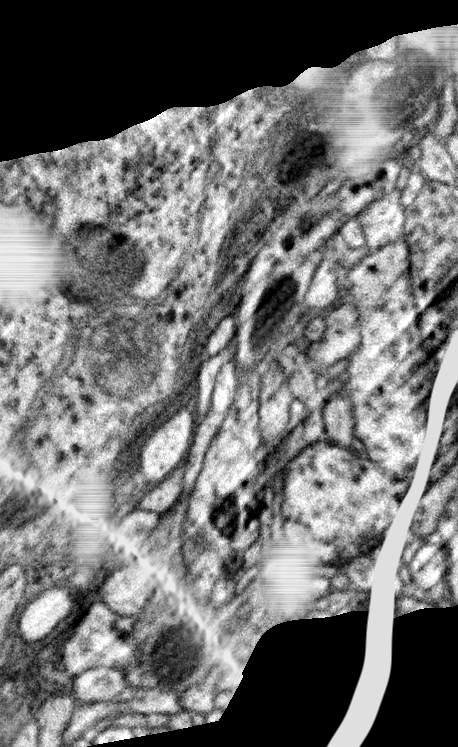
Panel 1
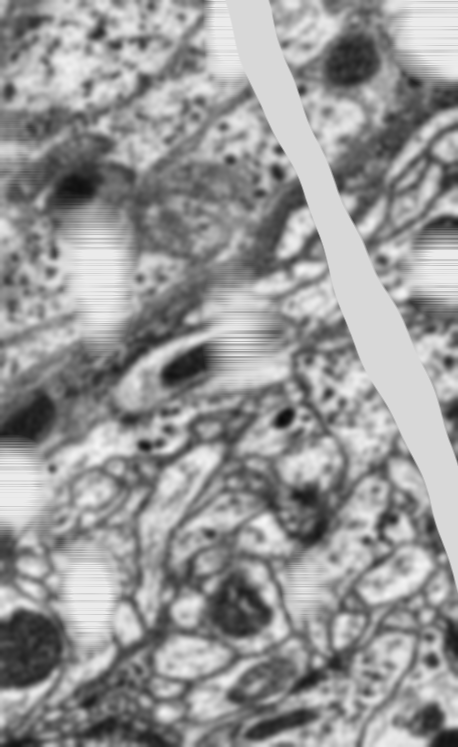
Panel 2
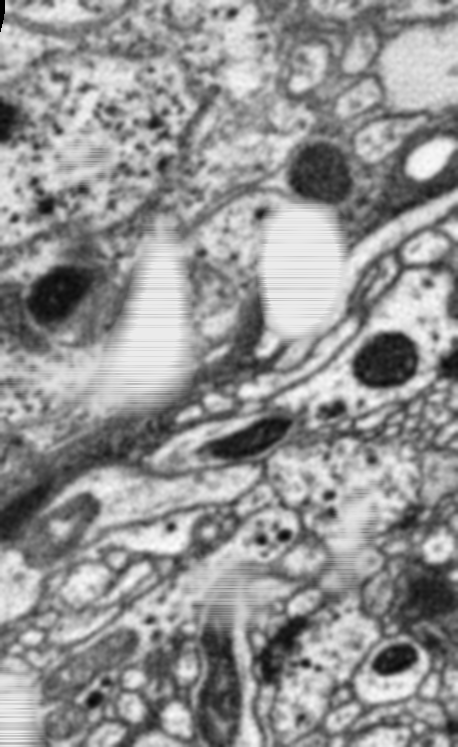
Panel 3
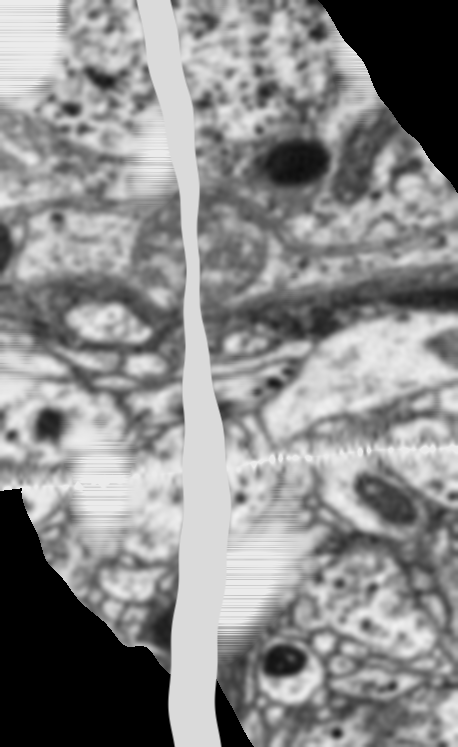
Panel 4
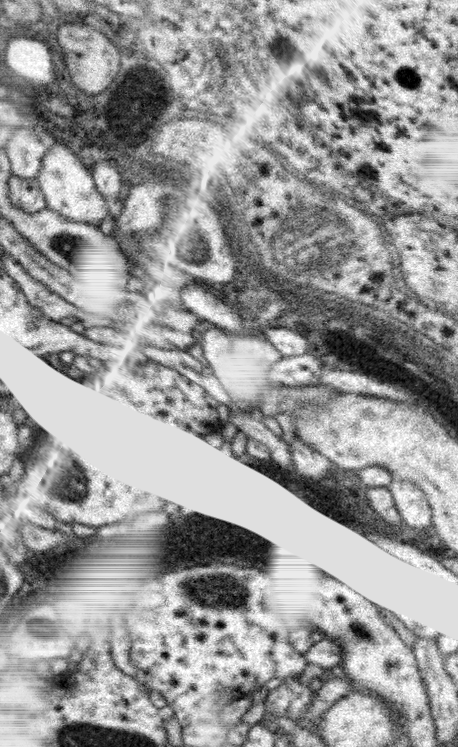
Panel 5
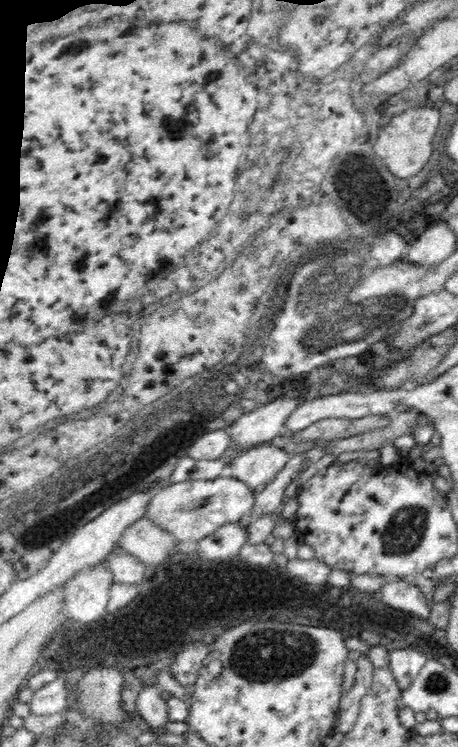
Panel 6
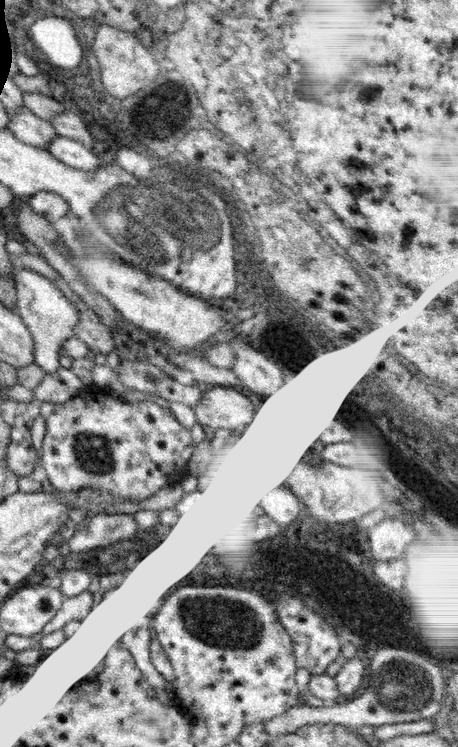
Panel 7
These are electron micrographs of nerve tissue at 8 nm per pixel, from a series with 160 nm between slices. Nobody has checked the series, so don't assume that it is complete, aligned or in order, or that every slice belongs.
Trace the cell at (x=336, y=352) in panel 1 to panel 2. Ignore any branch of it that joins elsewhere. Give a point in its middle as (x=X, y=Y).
(x=176, y=486)

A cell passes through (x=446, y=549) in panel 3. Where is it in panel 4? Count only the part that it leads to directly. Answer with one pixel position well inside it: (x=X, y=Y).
(x=140, y=585)

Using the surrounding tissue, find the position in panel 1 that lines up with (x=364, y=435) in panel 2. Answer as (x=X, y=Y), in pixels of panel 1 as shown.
(x=371, y=480)

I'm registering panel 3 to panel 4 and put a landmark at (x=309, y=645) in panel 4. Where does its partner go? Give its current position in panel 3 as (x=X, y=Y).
(x=369, y=661)

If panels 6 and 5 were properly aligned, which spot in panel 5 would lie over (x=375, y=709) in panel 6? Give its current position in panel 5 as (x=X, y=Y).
(x=105, y=651)

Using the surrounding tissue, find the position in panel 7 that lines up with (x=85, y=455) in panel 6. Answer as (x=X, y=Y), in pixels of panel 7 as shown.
(x=426, y=435)

